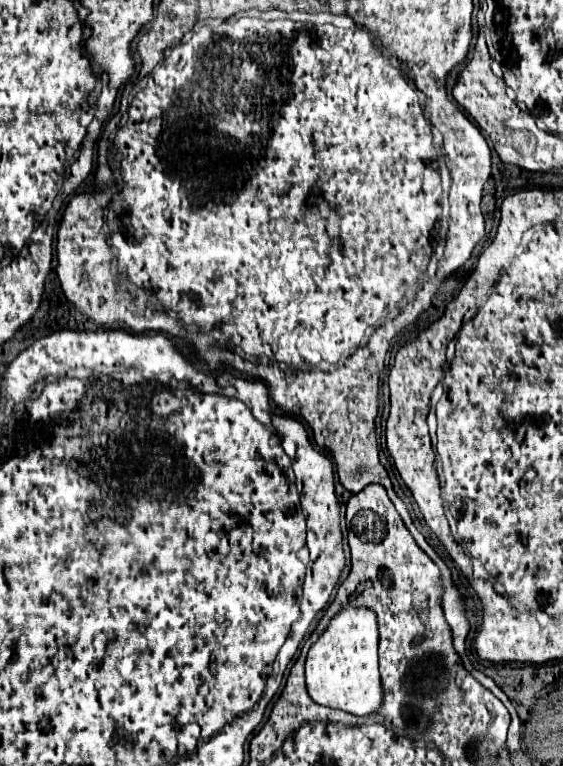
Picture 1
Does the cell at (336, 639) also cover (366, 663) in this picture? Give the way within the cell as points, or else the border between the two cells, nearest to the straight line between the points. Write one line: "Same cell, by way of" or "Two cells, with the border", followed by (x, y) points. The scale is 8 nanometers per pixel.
Same cell, by way of (349, 652)

